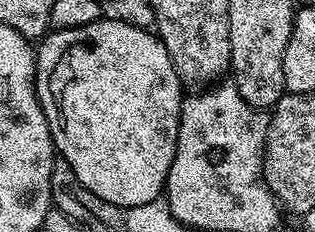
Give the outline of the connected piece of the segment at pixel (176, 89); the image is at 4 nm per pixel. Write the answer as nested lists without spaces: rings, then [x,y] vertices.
[[[103,17],[92,25],[80,25],[80,29],[51,30],[37,44],[36,58],[38,100],[50,126],[54,150],[68,161],[77,186],[121,209],[148,205],[159,198],[176,153],[184,84],[178,80],[172,57],[157,34]]]

